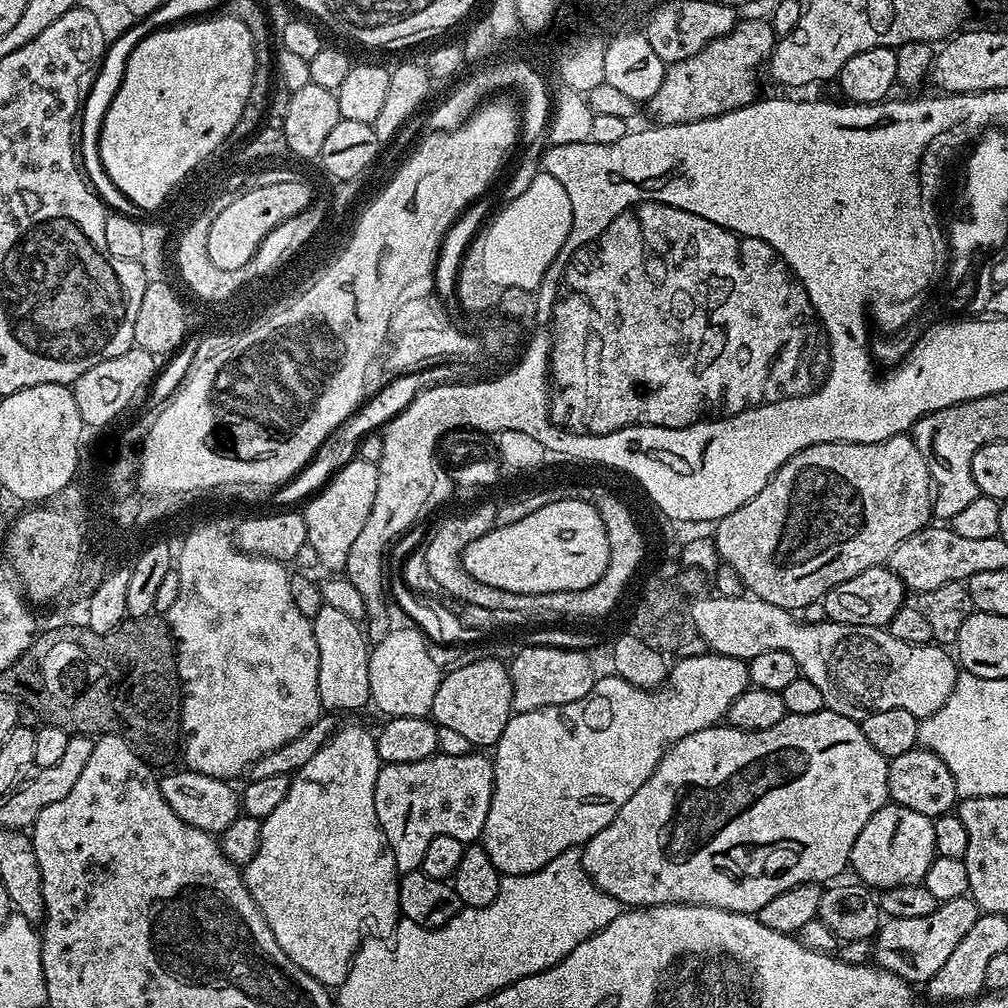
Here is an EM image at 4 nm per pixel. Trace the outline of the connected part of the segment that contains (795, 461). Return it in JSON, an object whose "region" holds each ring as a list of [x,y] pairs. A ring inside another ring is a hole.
{"region":[[[901,434],[891,436],[889,440],[882,442],[870,442],[869,444],[843,444],[843,442],[826,442],[825,444],[811,444],[806,446],[798,454],[794,454],[782,465],[780,469],[746,502],[746,506],[738,506],[734,514],[726,514],[726,518],[715,521],[716,536],[716,555],[723,563],[728,564],[734,570],[734,574],[740,579],[741,585],[757,600],[765,600],[774,606],[782,606],[789,610],[803,610],[810,605],[823,601],[834,586],[854,578],[854,574],[862,574],[862,570],[879,568],[887,565],[892,559],[894,550],[910,538],[910,534],[918,534],[918,530],[929,527],[932,515],[932,479],[926,466],[926,458],[922,458],[922,450],[913,442],[911,435]]]}

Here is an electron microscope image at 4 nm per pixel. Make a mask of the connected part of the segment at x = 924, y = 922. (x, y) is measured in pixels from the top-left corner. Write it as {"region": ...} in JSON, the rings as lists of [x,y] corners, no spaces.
{"region":[[[970,895],[943,901],[934,914],[926,918],[888,918],[880,925],[874,937],[874,964],[893,972],[898,978],[907,980],[913,986],[924,986],[930,977],[942,970],[946,958],[954,954],[954,946],[962,942],[962,934],[982,915],[980,908]]]}

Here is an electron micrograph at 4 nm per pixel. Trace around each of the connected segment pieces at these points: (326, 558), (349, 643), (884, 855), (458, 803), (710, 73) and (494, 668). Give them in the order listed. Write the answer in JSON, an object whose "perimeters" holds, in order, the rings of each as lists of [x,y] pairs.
{"perimeters":[[[[357,458],[351,460],[342,470],[338,470],[336,475],[303,505],[304,525],[308,531],[307,544],[313,547],[315,559],[320,564],[324,563],[328,568],[343,569],[349,563],[354,541],[358,539],[358,534],[362,534],[366,518],[370,518],[370,506],[374,506],[374,490],[377,488],[376,465]]],[[[328,604],[321,606],[311,621],[314,642],[318,642],[318,694],[321,709],[337,714],[352,712],[364,703],[367,705],[371,694],[367,677],[370,641],[365,629],[354,618]]],[[[889,802],[873,814],[866,826],[862,826],[862,834],[858,834],[854,842],[850,868],[856,871],[861,885],[872,890],[883,890],[921,883],[926,870],[930,870],[930,862],[936,857],[933,817]]],[[[476,750],[464,751],[468,752],[460,752],[457,756],[433,754],[422,761],[385,763],[381,767],[374,786],[374,810],[378,814],[384,840],[388,843],[388,851],[396,863],[397,873],[417,871],[422,854],[426,854],[426,846],[430,846],[438,834],[450,834],[450,838],[458,838],[458,842],[466,846],[483,837],[486,814],[490,810],[490,798],[494,790],[494,770],[487,755],[479,756]]],[[[741,19],[725,36],[703,44],[690,58],[664,69],[662,86],[646,102],[657,125],[693,124],[709,116],[721,116],[735,108],[745,108],[757,99],[756,71],[765,67],[776,46],[777,33],[772,33],[767,19]]],[[[472,660],[443,677],[430,716],[441,729],[449,728],[454,735],[461,736],[468,743],[465,745],[495,746],[513,715],[509,669],[496,660]]]]}

